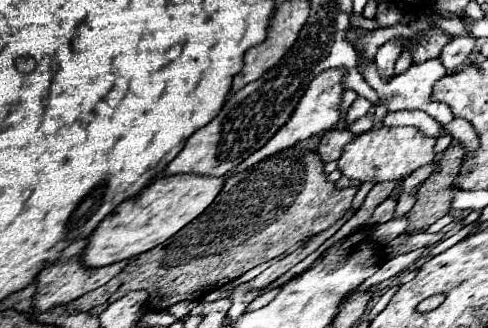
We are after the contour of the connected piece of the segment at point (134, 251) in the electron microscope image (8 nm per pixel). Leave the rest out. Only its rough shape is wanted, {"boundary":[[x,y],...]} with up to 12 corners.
{"boundary":[[159,177],[99,223],[85,265],[125,261],[199,217],[227,177]]}

